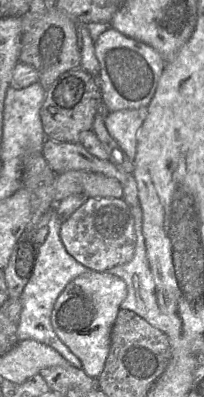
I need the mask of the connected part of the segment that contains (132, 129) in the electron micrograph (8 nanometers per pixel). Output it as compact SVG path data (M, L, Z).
M147 106L137 109L124 109L110 112L105 120L109 134L132 160L137 155L138 131L147 114Z

